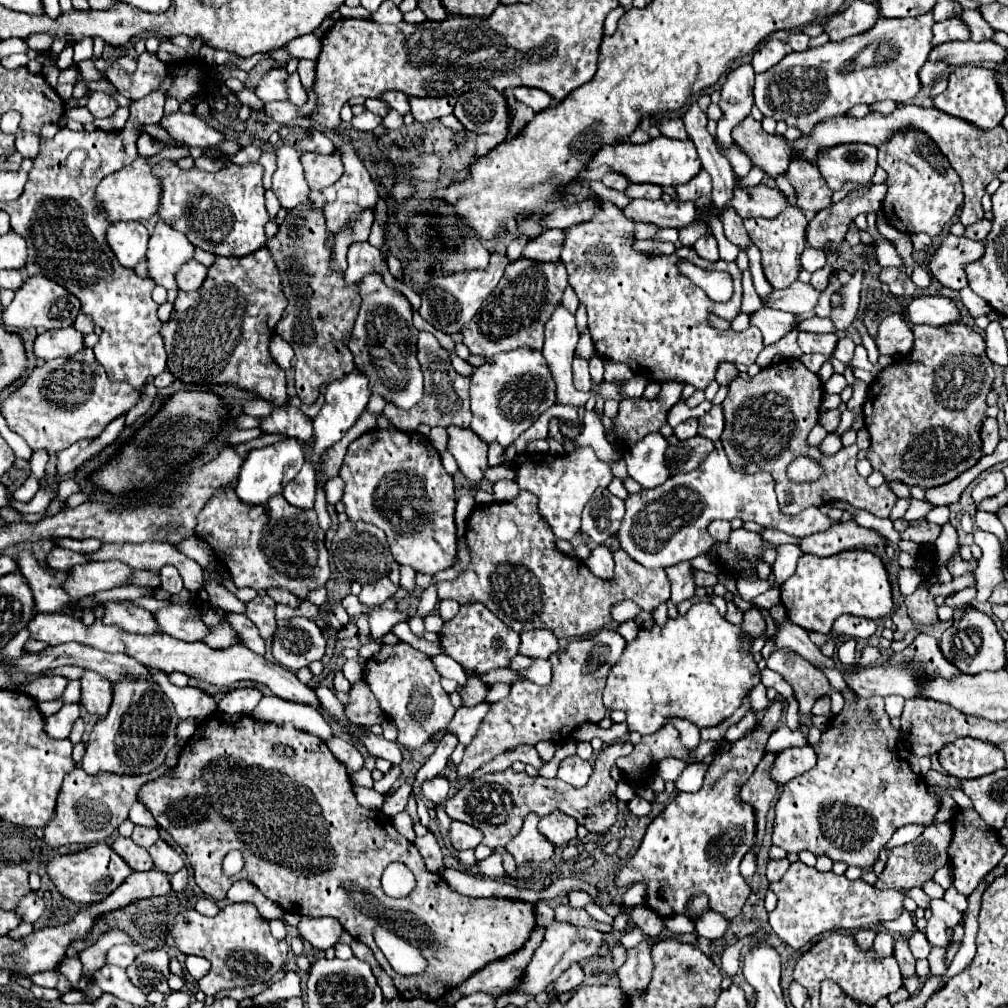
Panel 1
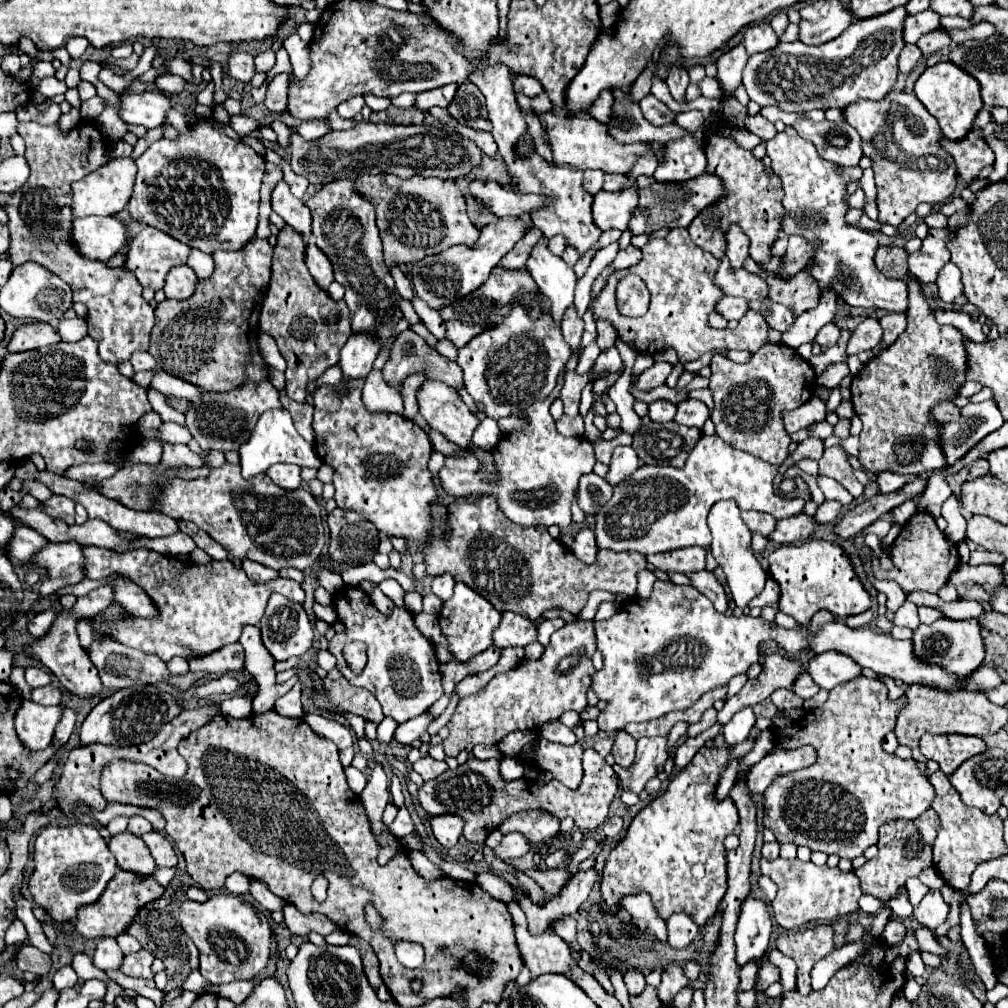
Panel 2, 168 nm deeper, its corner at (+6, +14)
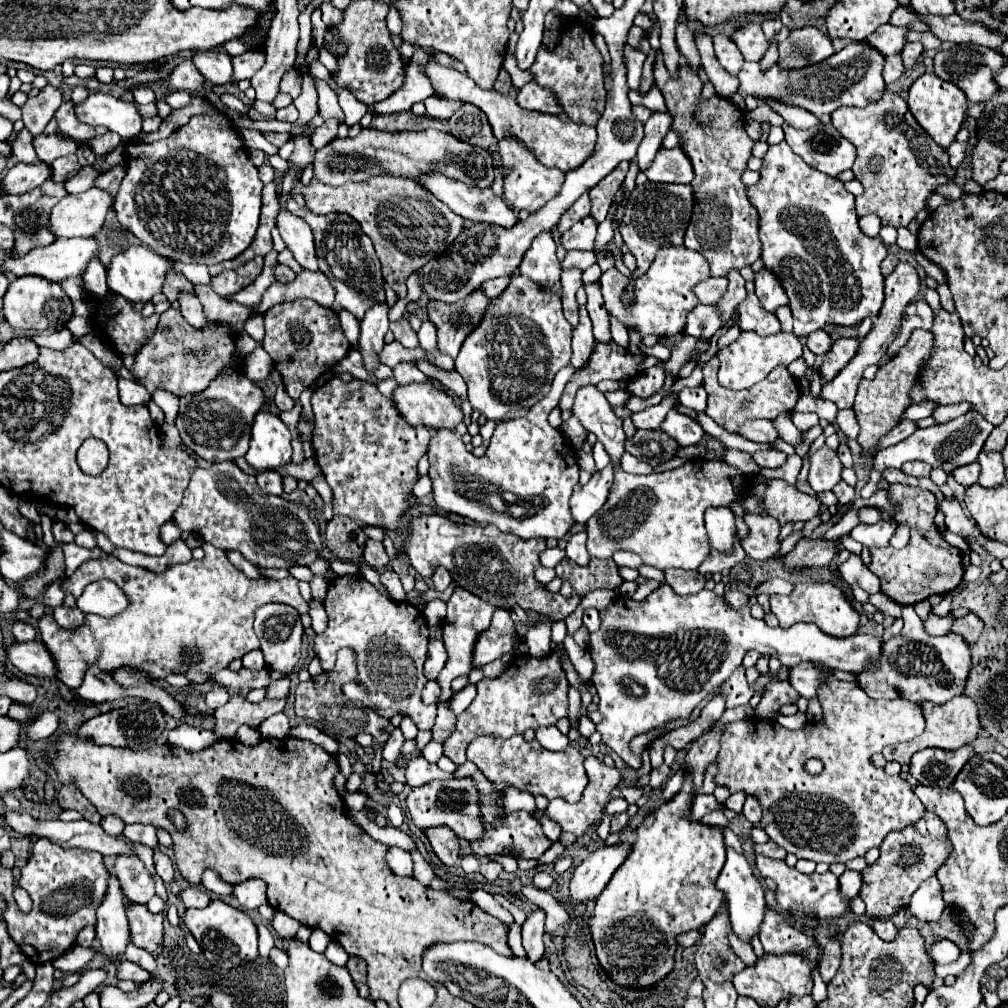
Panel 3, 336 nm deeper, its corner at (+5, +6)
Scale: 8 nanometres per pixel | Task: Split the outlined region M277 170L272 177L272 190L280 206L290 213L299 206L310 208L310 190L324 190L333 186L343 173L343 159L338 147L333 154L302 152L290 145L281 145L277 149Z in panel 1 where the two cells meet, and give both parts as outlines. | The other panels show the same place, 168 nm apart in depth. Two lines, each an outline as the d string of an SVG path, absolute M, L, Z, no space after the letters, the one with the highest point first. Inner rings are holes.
M281 145L277 150L277 170L271 189L280 206L288 213L299 206L310 208L310 187L300 162L302 151L290 145Z
M338 147L333 154L302 152L300 162L310 190L328 189L343 173L343 159Z

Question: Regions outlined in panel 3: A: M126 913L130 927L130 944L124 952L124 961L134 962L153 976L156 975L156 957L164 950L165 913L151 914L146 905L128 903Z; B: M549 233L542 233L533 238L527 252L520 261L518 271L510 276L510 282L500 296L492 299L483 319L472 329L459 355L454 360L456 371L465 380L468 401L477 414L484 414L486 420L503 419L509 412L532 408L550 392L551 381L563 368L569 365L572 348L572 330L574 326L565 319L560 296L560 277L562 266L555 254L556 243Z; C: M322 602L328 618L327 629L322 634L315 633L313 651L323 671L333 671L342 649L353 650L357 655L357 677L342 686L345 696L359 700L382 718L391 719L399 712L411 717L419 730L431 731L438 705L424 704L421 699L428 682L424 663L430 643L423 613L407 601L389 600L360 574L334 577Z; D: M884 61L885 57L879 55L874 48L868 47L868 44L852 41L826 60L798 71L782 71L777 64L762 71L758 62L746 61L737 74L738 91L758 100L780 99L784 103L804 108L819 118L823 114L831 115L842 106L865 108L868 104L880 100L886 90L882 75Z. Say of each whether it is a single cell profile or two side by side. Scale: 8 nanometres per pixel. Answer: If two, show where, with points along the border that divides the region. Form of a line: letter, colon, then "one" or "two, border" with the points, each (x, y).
A: two, border (130, 942), (148, 951), (155, 957)
B: two, border (517, 272), (526, 275), (541, 286), (554, 288), (558, 292)
C: one
D: one

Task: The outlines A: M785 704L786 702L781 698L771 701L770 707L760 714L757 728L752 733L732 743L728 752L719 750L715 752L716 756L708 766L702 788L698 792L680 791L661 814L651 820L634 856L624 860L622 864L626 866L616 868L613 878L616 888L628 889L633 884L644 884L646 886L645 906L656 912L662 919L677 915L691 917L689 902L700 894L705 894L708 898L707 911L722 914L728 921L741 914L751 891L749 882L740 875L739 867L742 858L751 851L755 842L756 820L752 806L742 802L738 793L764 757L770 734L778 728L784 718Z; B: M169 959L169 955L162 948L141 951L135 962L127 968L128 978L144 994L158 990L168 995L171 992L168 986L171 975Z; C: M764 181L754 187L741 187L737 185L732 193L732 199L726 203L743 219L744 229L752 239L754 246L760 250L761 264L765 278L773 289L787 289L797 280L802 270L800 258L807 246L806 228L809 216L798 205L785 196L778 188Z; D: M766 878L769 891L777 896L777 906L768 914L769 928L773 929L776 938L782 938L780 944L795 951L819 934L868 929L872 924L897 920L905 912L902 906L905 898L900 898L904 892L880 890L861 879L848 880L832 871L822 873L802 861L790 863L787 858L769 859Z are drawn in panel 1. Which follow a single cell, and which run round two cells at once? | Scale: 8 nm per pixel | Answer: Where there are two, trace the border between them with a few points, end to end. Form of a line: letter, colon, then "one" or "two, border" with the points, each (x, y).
A: one
B: one
C: two, border (792, 203), (773, 217), (756, 216), (743, 219)
D: two, border (791, 863), (778, 879), (769, 882)

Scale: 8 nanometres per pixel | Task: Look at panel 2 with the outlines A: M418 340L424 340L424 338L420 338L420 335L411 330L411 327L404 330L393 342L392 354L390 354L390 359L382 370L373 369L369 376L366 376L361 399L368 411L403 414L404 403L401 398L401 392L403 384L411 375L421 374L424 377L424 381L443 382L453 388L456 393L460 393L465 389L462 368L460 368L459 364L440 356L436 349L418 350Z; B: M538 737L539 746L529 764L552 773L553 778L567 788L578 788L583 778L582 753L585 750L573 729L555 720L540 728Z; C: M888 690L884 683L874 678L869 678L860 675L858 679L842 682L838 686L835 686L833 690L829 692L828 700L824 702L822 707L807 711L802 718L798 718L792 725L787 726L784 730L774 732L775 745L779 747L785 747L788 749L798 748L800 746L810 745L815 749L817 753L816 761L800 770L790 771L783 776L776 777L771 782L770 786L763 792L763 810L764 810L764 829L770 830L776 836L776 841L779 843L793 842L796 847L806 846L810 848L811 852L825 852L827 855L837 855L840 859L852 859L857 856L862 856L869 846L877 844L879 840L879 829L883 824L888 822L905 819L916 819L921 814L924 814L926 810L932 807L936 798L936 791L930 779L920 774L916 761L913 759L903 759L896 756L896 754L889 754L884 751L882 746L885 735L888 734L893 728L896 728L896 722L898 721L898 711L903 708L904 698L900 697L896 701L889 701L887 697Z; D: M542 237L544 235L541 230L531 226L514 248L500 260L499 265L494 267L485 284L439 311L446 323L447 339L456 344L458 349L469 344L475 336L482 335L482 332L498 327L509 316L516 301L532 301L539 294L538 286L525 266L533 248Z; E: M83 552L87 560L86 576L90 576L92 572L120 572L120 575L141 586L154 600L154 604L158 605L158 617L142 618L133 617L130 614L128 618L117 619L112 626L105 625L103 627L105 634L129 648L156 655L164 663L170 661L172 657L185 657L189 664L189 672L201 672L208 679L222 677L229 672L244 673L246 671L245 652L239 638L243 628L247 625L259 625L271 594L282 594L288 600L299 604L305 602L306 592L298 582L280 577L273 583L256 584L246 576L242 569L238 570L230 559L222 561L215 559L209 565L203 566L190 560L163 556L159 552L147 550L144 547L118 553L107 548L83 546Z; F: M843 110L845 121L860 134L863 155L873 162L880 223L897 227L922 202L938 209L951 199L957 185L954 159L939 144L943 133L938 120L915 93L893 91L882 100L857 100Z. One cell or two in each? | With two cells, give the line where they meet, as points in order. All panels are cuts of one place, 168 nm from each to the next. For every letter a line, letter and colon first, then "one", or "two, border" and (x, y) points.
A: two, border (381, 370), (382, 379), (400, 393)
B: two, border (539, 737), (565, 745), (578, 743)
C: one
D: two, border (498, 265), (511, 268), (524, 269)
E: two, border (238, 641), (226, 643), (213, 651), (201, 655), (190, 654), (186, 658)
F: one

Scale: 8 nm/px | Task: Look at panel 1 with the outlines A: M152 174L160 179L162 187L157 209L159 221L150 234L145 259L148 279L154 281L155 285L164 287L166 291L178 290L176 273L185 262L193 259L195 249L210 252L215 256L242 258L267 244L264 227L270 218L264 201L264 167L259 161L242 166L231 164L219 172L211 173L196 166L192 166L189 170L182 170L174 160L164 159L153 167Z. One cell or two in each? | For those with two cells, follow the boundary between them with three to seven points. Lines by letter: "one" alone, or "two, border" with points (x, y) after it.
A: two, border (159, 221), (166, 222), (177, 229), (195, 248)

